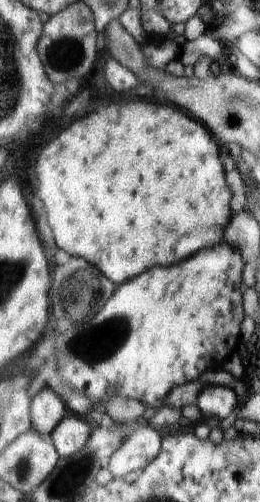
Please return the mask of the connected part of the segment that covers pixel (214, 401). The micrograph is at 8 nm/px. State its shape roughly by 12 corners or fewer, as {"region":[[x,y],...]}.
{"region":[[205,387],[196,405],[204,417],[228,419],[238,405],[229,387]]}

